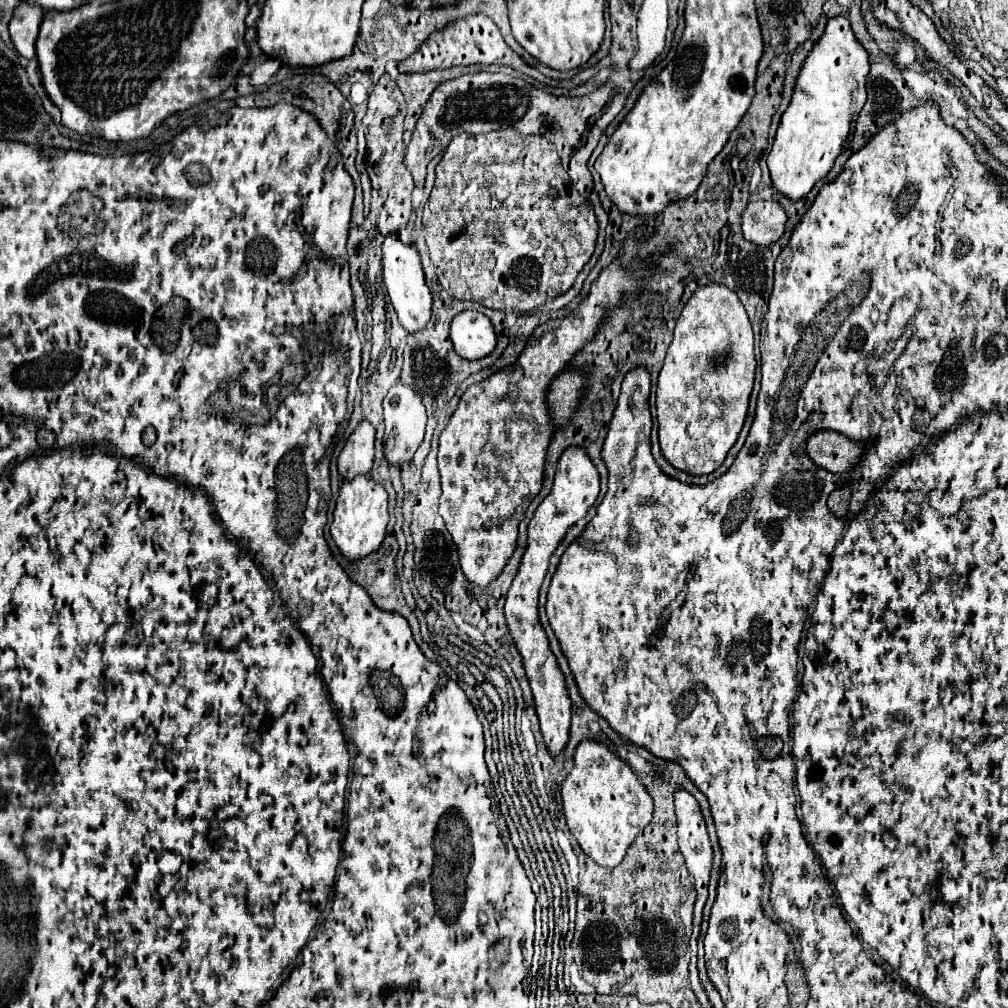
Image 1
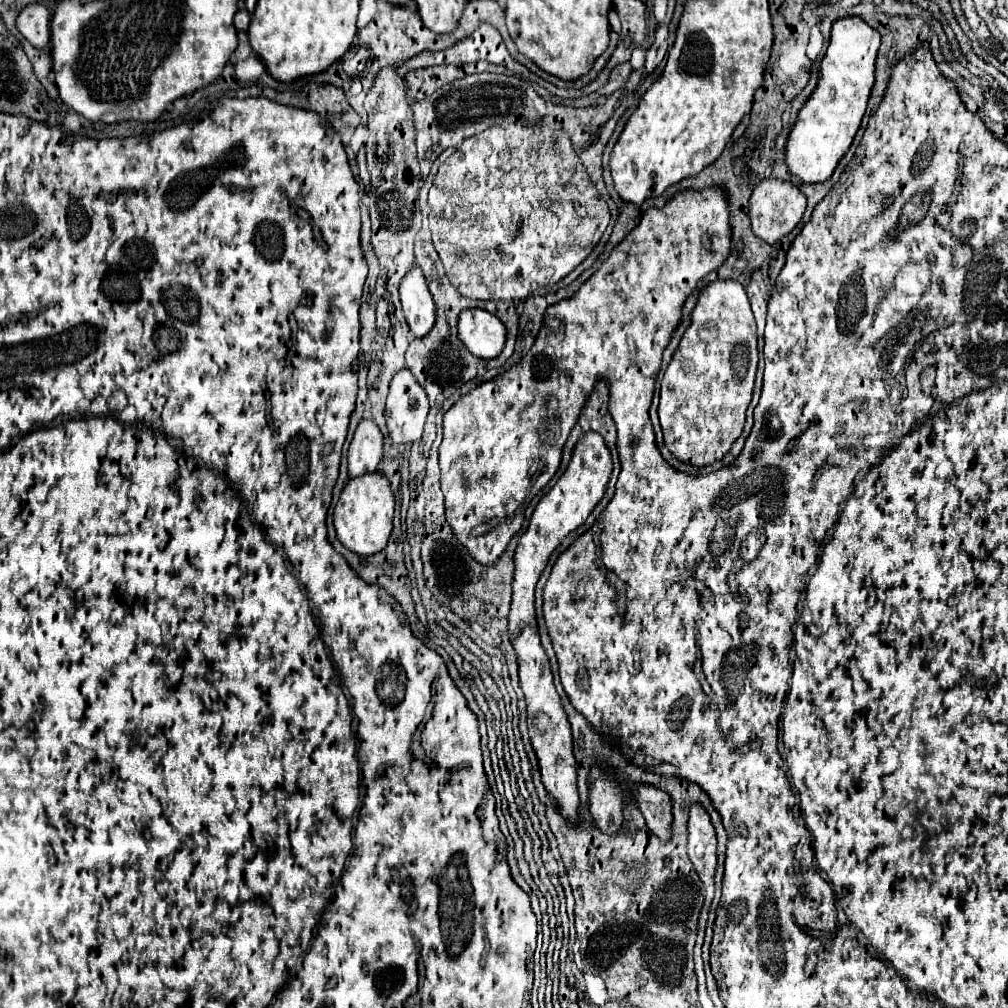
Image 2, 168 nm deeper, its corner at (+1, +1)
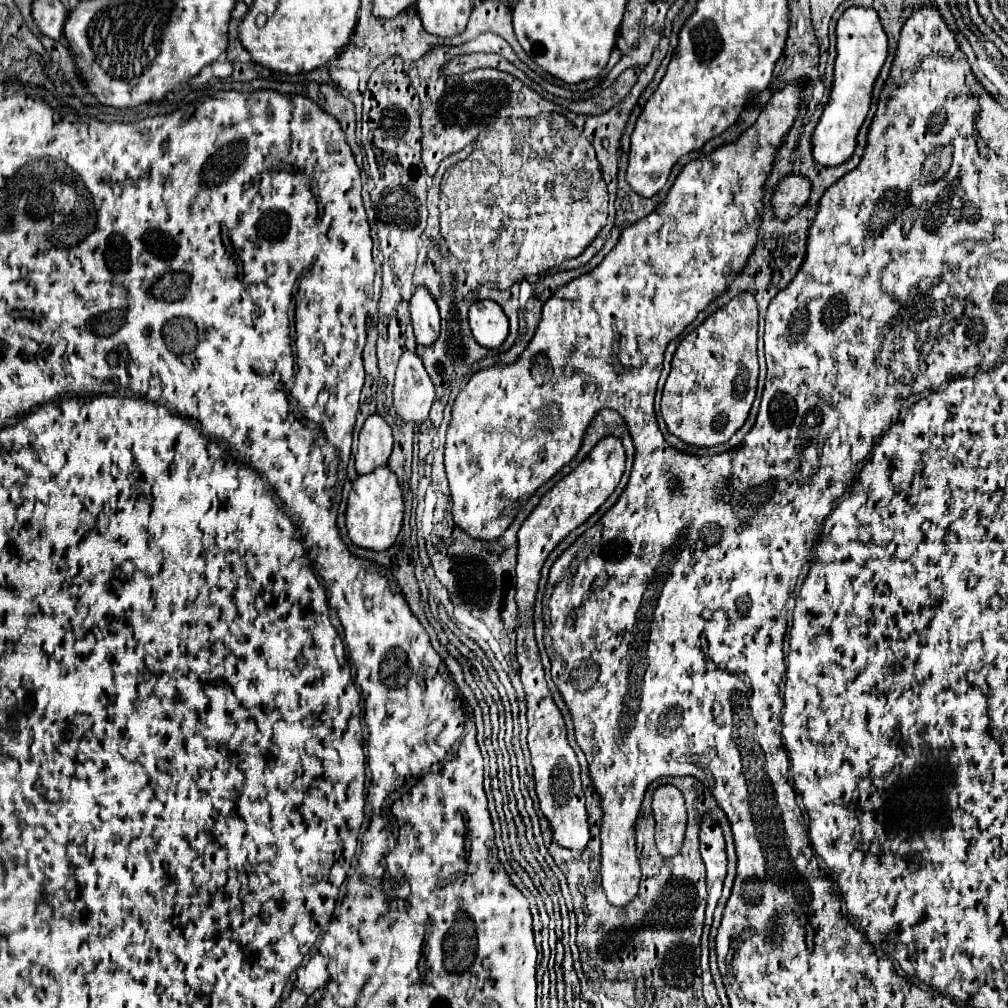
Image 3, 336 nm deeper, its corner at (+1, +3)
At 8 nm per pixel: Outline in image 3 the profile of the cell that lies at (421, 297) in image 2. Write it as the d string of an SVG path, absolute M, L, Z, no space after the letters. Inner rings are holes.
M418 286L412 294L410 300L410 316L412 316L412 326L416 334L416 342L422 346L430 346L440 332L440 316L438 316L438 306L428 288Z

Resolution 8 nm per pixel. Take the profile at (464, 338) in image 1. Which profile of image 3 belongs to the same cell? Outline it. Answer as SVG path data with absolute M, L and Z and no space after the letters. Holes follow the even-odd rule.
M478 300L468 312L474 340L484 348L500 348L508 336L508 318L494 300Z

